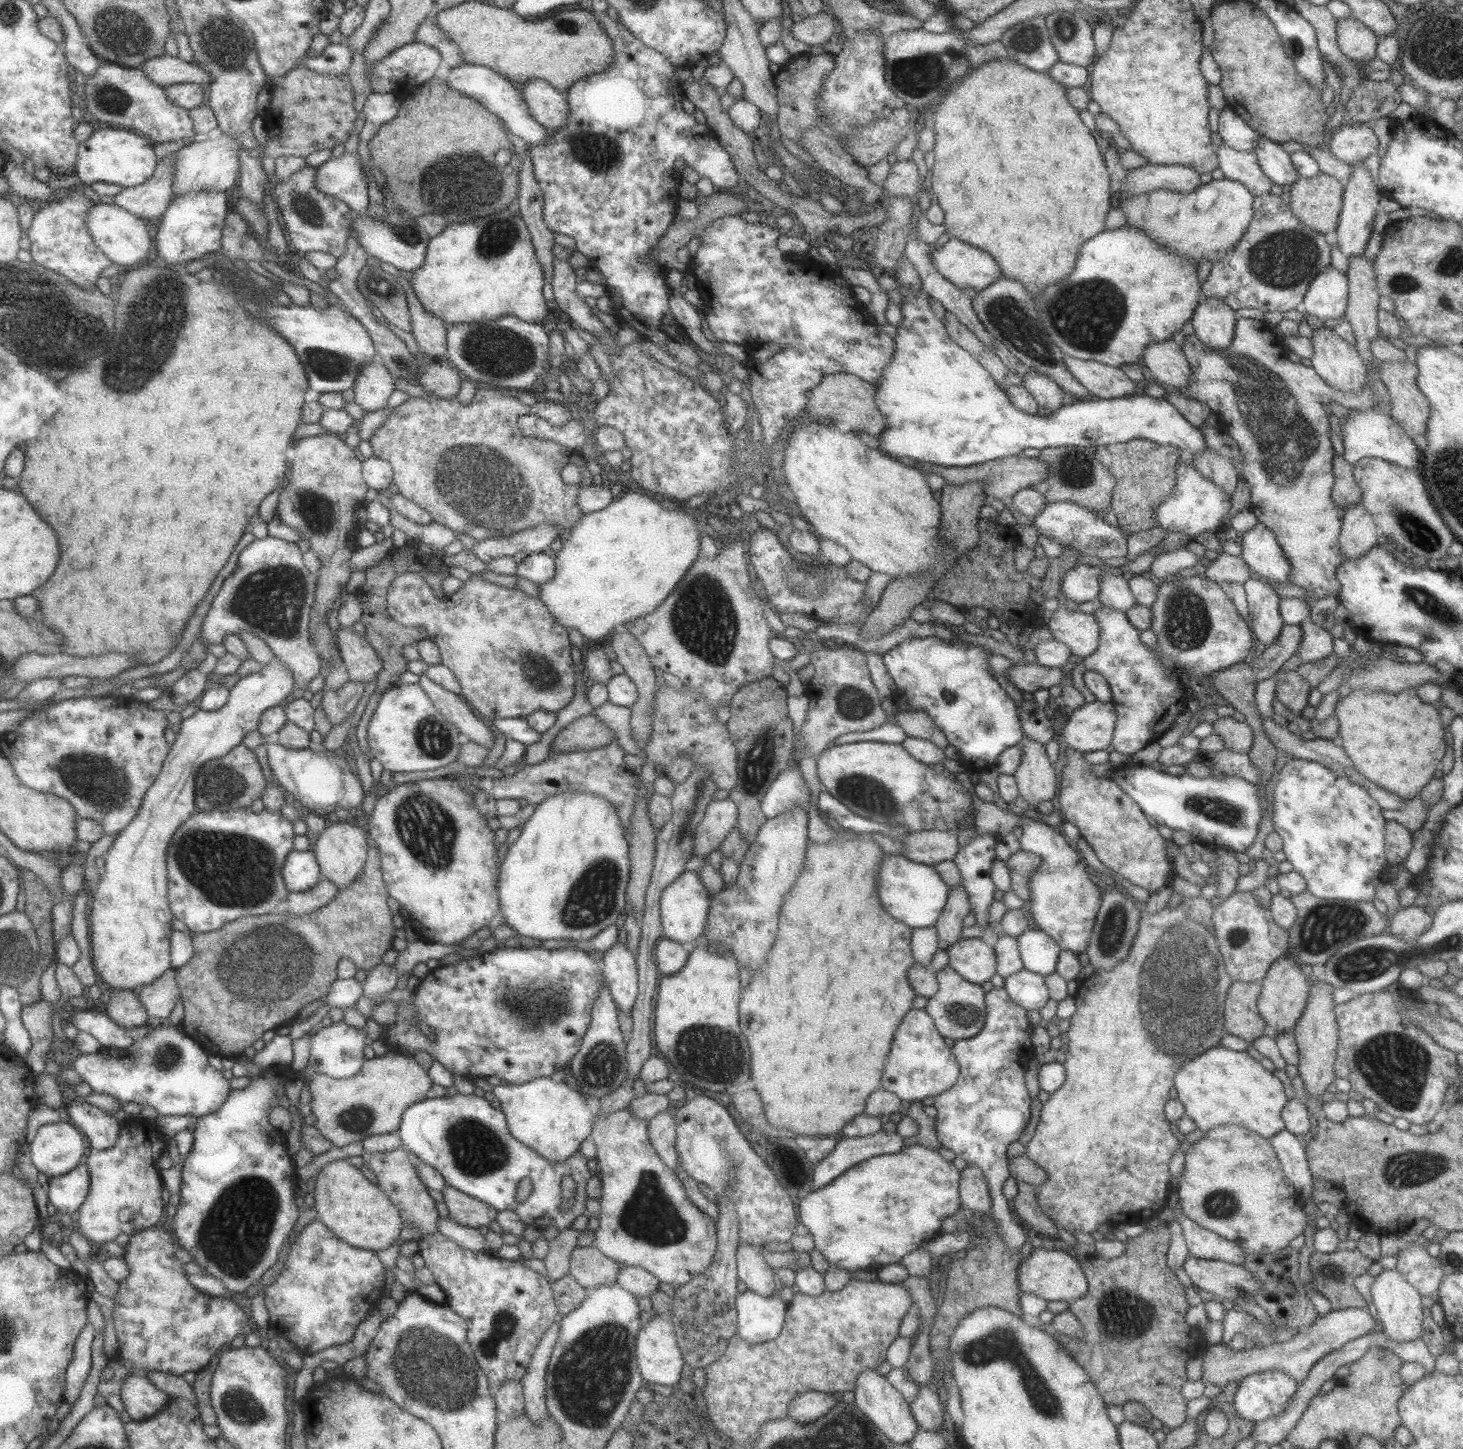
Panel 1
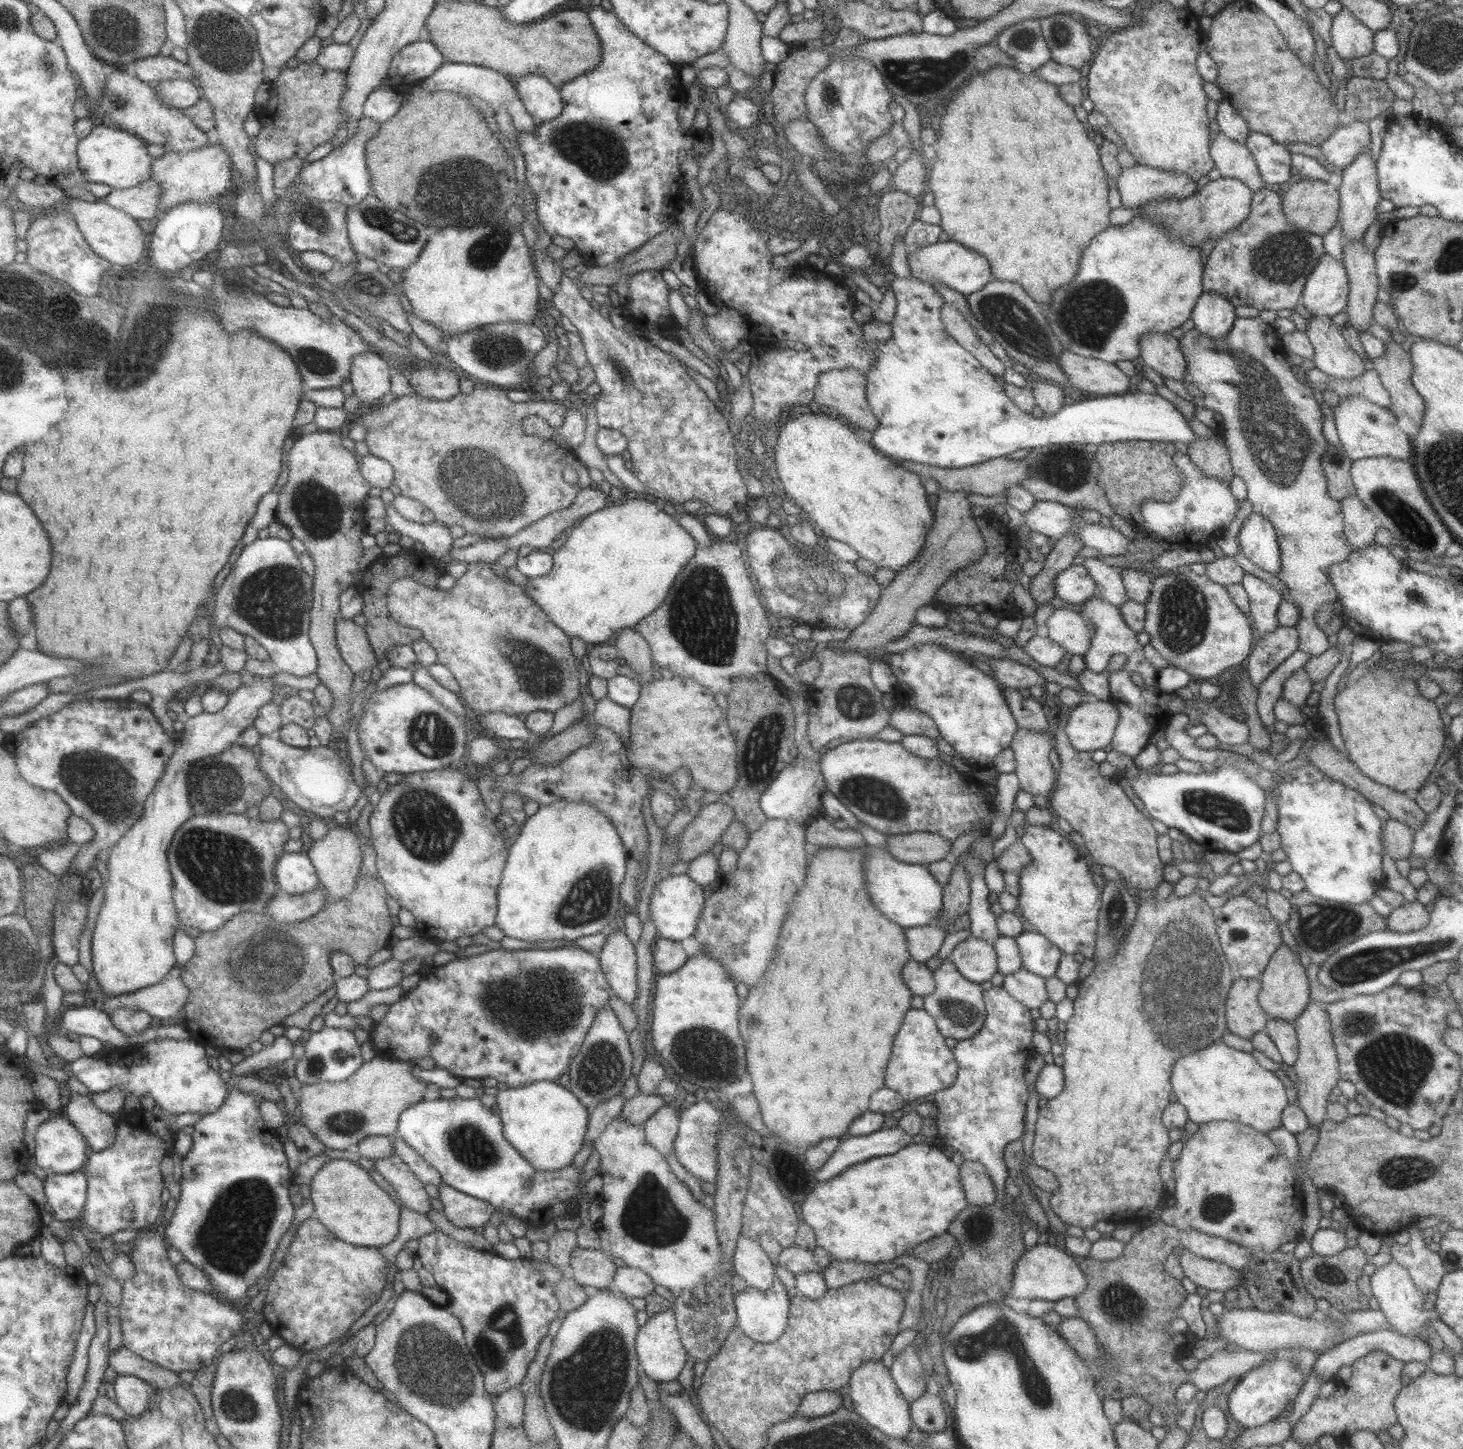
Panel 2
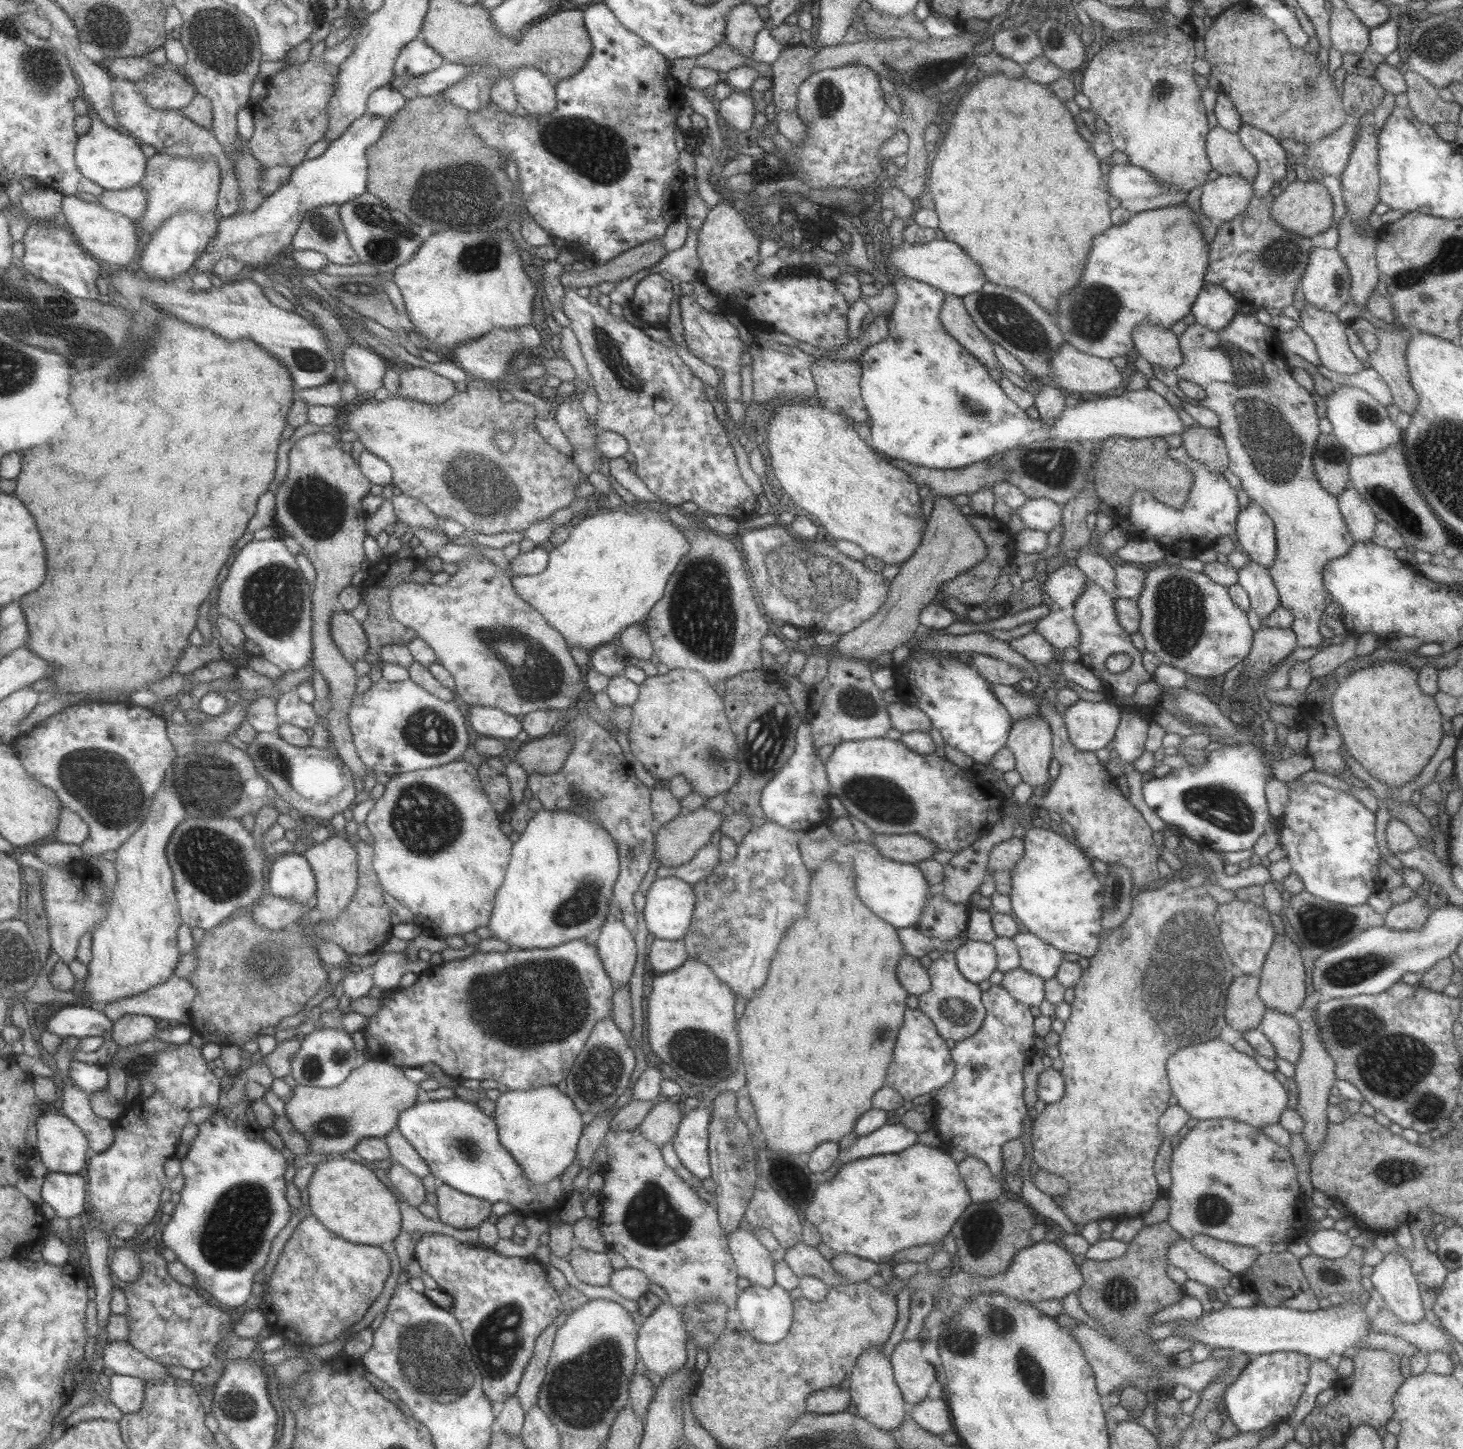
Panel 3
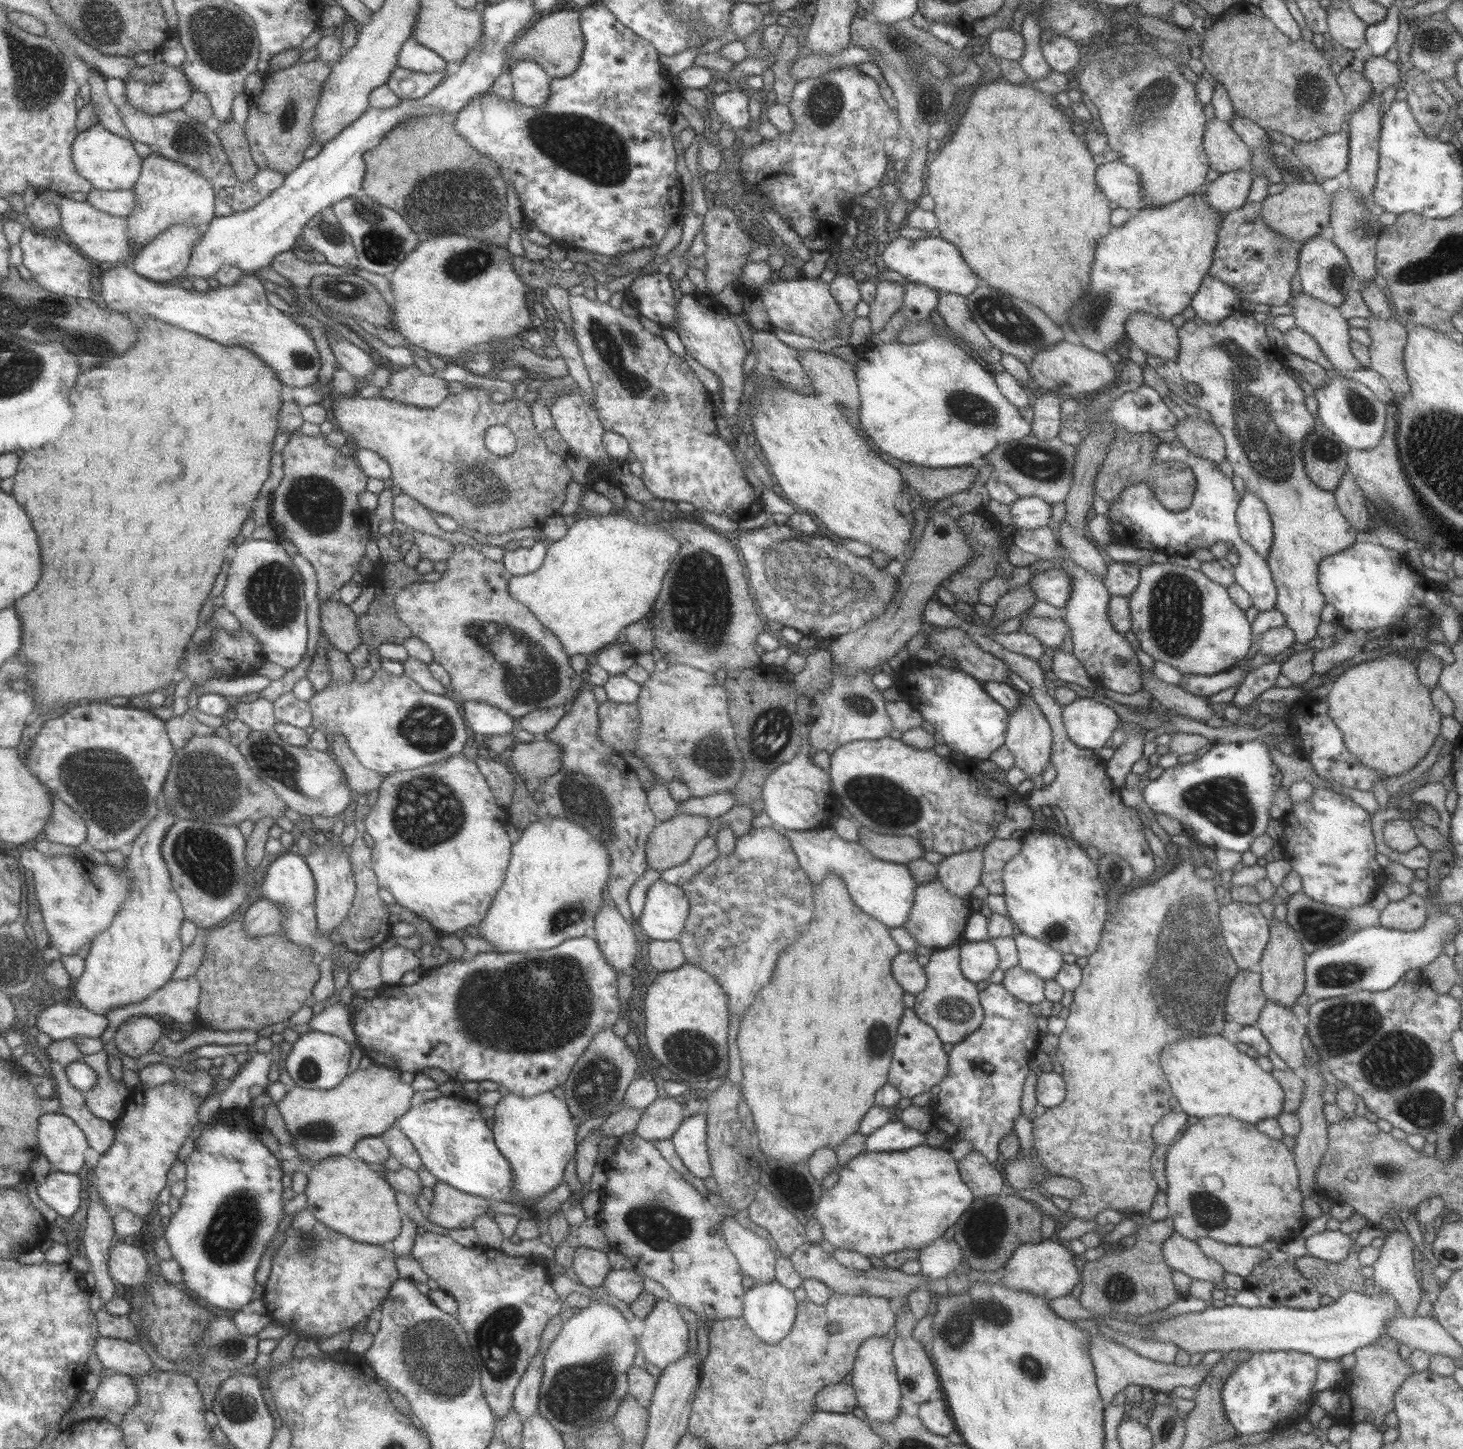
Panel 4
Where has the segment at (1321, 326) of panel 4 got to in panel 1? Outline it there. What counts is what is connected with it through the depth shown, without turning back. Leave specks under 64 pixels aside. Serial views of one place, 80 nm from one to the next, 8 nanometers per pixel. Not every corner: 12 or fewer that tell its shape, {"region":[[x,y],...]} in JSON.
{"region":[[1323,325],[1312,368],[1343,393],[1360,393],[1369,368],[1355,345]]}

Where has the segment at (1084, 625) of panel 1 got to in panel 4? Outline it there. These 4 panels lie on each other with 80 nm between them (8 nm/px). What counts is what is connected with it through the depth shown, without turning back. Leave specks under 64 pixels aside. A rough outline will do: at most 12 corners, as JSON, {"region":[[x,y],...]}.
{"region":[[1028,618],[1020,631],[1059,647],[1072,631],[1064,618]]}

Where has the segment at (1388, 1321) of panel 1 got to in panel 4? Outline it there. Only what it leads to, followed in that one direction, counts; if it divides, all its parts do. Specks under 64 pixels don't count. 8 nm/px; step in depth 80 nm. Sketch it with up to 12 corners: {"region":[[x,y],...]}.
{"region":[[1397,1229],[1374,1263],[1376,1288],[1390,1293],[1402,1316],[1418,1316],[1414,1240]]}

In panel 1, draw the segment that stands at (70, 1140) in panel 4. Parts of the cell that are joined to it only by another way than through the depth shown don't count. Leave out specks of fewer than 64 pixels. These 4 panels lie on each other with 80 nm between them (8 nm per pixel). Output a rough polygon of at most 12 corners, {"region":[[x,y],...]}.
{"region":[[71,1122],[45,1124],[30,1141],[40,1172],[82,1164],[88,1138]]}

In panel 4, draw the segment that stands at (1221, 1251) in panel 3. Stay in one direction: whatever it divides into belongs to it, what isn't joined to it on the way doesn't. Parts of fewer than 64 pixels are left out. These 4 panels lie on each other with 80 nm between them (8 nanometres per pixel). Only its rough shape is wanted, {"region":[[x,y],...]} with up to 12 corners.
{"region":[[1196,1240],[1202,1252],[1225,1272],[1246,1279],[1257,1264],[1270,1260],[1260,1247]]}

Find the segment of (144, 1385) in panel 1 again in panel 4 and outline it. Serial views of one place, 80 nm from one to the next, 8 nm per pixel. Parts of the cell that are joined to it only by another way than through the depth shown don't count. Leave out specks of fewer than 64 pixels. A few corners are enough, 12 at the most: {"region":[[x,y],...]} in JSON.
{"region":[[102,1375],[94,1406],[126,1415],[140,1391],[132,1375]]}

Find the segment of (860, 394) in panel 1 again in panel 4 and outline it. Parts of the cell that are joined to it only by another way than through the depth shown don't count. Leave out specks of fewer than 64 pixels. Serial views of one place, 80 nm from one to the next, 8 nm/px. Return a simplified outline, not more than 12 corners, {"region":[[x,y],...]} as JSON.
{"region":[[800,351],[816,392],[859,415],[856,370],[833,352]]}

